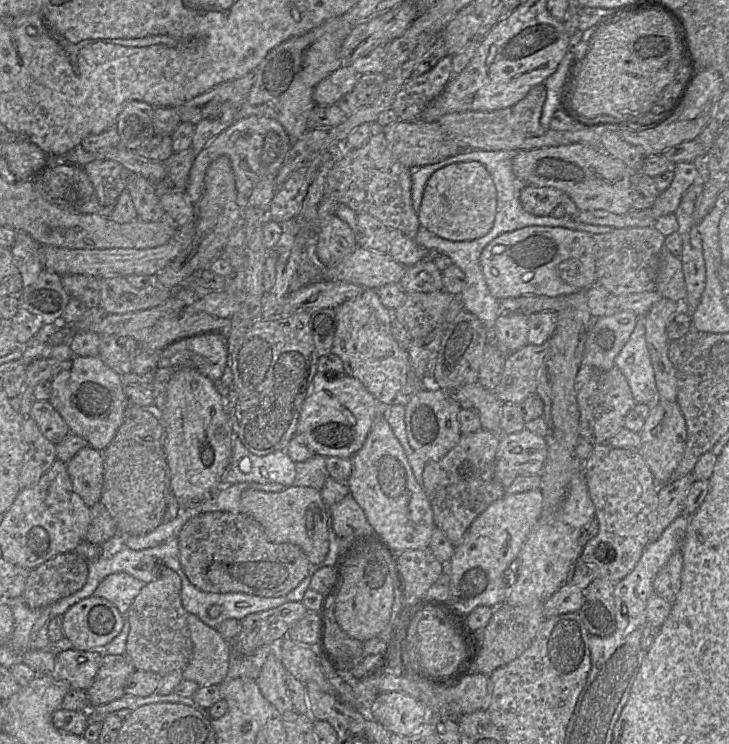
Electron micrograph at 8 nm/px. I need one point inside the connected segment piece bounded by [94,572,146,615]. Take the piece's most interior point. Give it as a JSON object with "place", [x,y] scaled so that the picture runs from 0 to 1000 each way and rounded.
{"place":[166,792]}

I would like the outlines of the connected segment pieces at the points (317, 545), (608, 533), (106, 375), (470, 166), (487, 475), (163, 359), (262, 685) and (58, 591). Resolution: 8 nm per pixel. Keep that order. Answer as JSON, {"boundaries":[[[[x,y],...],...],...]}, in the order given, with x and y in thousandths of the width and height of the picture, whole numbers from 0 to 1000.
{"boundaries":[[[[399,652],[384,661],[337,657],[331,664],[329,688],[359,706],[369,728],[412,735],[429,759],[440,757],[451,742],[449,702],[453,680],[443,675],[439,659],[433,656]]],[[[833,595],[815,598],[798,626],[808,667],[822,702],[819,719],[802,731],[790,751],[787,774],[745,810],[748,832],[791,823],[800,810],[800,793],[819,777],[841,784],[860,774],[874,759],[889,720],[900,702],[903,651],[877,606],[842,602]]],[[[136,478],[99,480],[99,493],[82,500],[71,512],[69,542],[81,554],[97,583],[115,589],[121,599],[141,608],[158,587],[178,544],[167,508],[145,492]]],[[[657,218],[613,223],[587,246],[584,265],[573,288],[576,302],[598,317],[623,325],[664,319],[680,290],[682,258],[674,235]]],[[[668,577],[636,582],[628,595],[605,617],[583,621],[580,659],[594,687],[597,707],[627,734],[649,699],[676,673],[693,664],[679,638],[679,614],[686,586]]],[[[307,446],[250,454],[218,473],[217,493],[236,495],[235,505],[248,493],[262,493],[296,513],[311,491],[316,492],[316,477]]],[[[377,860],[372,866],[372,875],[359,895],[351,918],[359,934],[388,961],[392,957],[403,956],[403,948],[394,926],[394,901],[387,891],[387,860]]],[[[103,742],[80,745],[43,765],[30,805],[41,817],[62,816],[108,794],[118,784],[122,757]]]]}

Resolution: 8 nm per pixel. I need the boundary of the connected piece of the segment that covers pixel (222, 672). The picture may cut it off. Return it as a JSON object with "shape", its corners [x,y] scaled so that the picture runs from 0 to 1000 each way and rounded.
{"shape":[[[258,825],[257,839],[265,878],[250,905],[252,914],[266,915],[274,923],[302,921],[313,911],[317,878],[314,862],[269,827]]]}

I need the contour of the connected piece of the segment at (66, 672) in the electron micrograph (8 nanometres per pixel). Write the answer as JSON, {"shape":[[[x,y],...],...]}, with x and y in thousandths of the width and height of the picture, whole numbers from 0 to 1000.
{"shape":[[[96,870],[77,880],[71,906],[91,914],[99,925],[119,926],[126,921],[145,879],[141,874],[106,874]]]}

